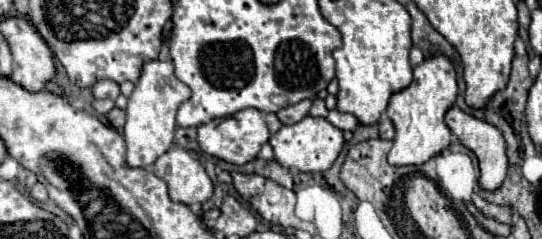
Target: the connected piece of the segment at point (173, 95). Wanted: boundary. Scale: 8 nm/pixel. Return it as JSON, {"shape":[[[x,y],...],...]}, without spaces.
{"shape":[[[147,61],[135,91],[127,105],[127,123],[123,127],[123,139],[127,145],[127,165],[129,167],[151,167],[165,151],[173,147],[175,135],[175,115],[181,103],[191,97],[187,85],[183,85],[175,73],[171,61]]]}

